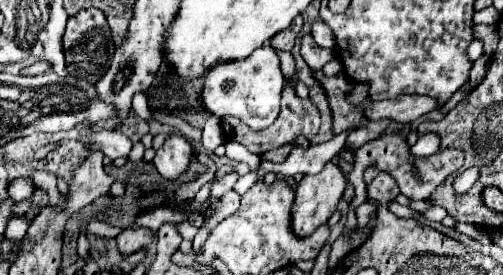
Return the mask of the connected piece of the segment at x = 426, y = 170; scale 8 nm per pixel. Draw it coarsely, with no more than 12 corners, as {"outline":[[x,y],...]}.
{"outline":[[402,134],[358,148],[352,210],[364,202],[370,164],[388,172],[410,200],[424,200],[464,162],[462,150],[412,156]]}

